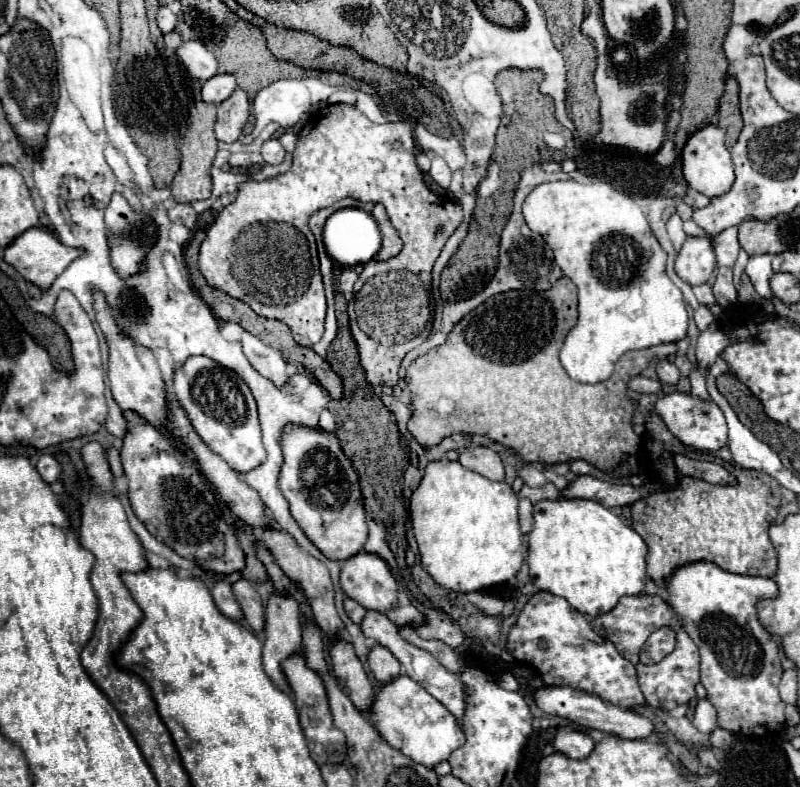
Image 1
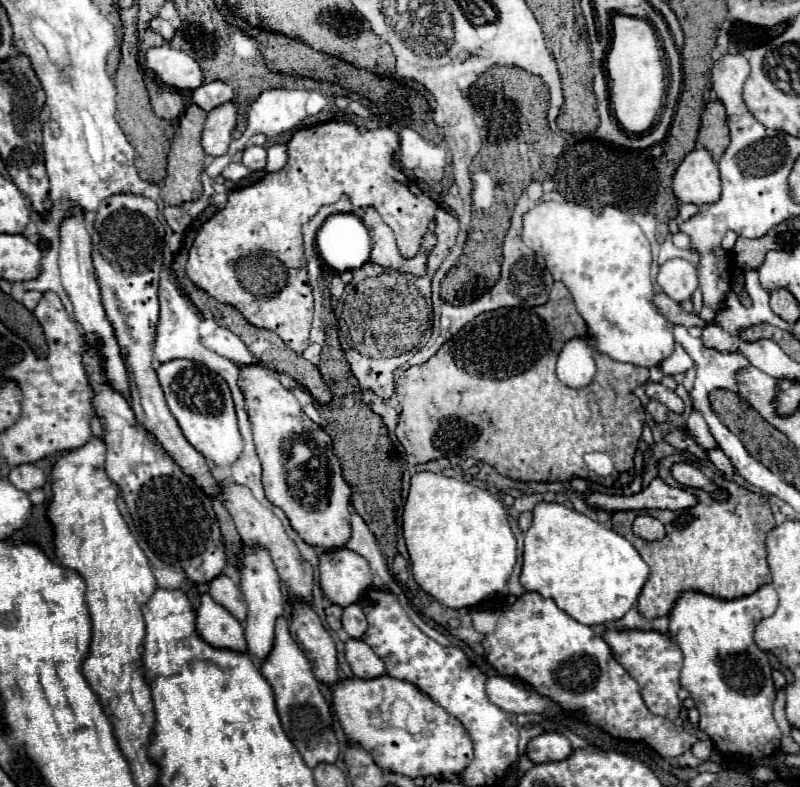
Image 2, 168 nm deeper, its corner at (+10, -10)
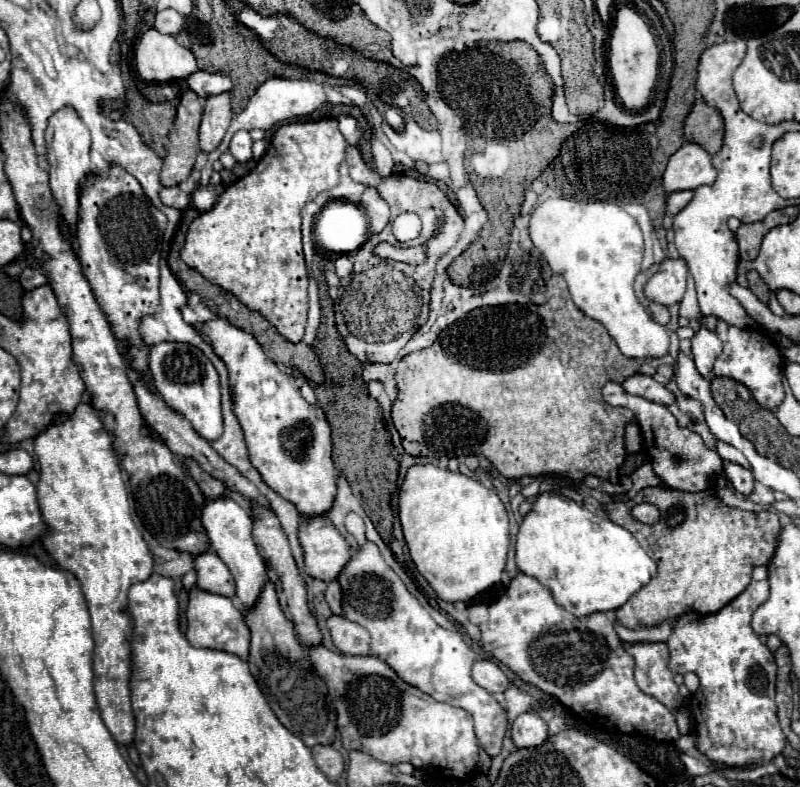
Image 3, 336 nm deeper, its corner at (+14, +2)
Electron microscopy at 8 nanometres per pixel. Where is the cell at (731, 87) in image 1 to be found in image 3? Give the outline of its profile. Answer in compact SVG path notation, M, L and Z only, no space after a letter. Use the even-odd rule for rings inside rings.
M697 99L685 121L685 139L701 145L707 153L715 155L721 149L723 131L721 113L707 105L705 99Z

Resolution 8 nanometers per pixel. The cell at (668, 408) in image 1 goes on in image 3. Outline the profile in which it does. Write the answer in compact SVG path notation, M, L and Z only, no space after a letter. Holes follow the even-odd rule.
M723 463L723 469L725 469L725 475L727 479L733 483L733 487L743 493L743 495L749 495L753 491L753 475L749 469L737 465L737 463Z

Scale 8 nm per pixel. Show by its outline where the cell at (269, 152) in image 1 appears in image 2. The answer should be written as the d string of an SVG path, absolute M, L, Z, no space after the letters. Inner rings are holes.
M247 147L243 151L243 159L241 163L249 169L249 171L261 171L265 167L267 161L267 151L265 147Z

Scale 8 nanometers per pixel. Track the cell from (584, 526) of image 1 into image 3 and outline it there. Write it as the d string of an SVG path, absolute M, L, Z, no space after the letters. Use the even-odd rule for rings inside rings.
M541 493L533 503L533 509L525 515L517 533L515 557L519 571L539 579L545 587L549 587L555 601L575 617L585 617L597 611L617 611L657 573L655 561L643 551L643 547L627 529L609 519L593 515L583 505L557 493Z

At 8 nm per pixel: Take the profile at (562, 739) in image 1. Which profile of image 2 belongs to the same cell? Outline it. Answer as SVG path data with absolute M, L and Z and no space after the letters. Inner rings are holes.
M543 733L533 737L527 743L527 757L533 763L547 763L547 761L561 761L569 757L571 743L561 733Z

